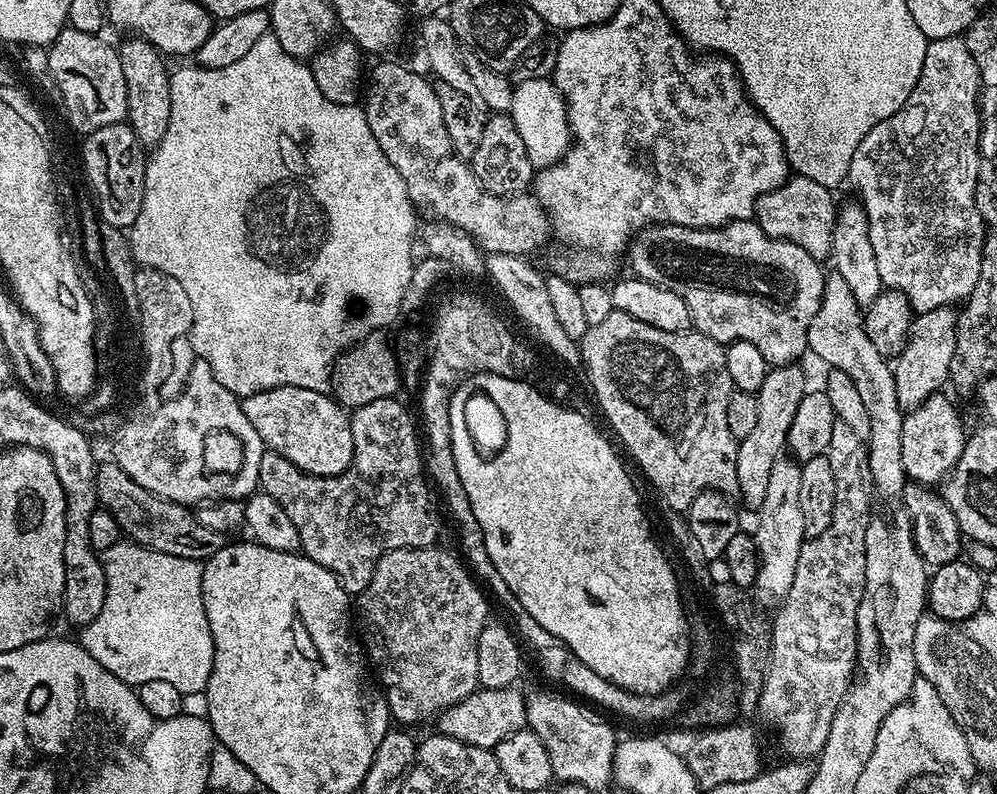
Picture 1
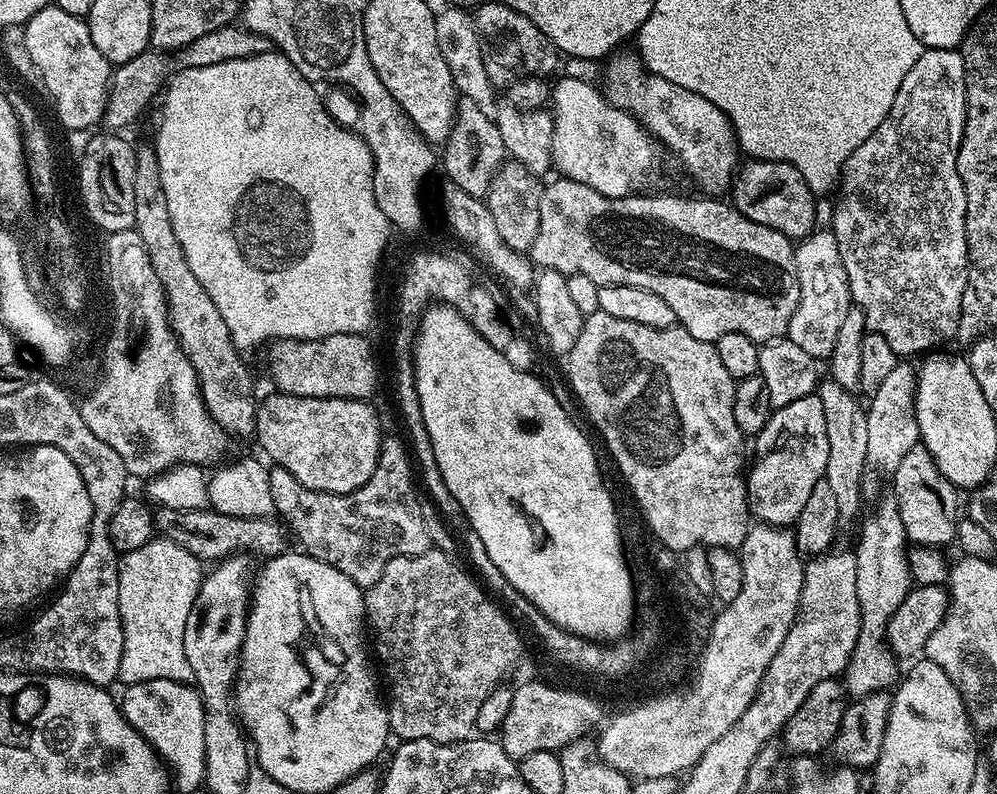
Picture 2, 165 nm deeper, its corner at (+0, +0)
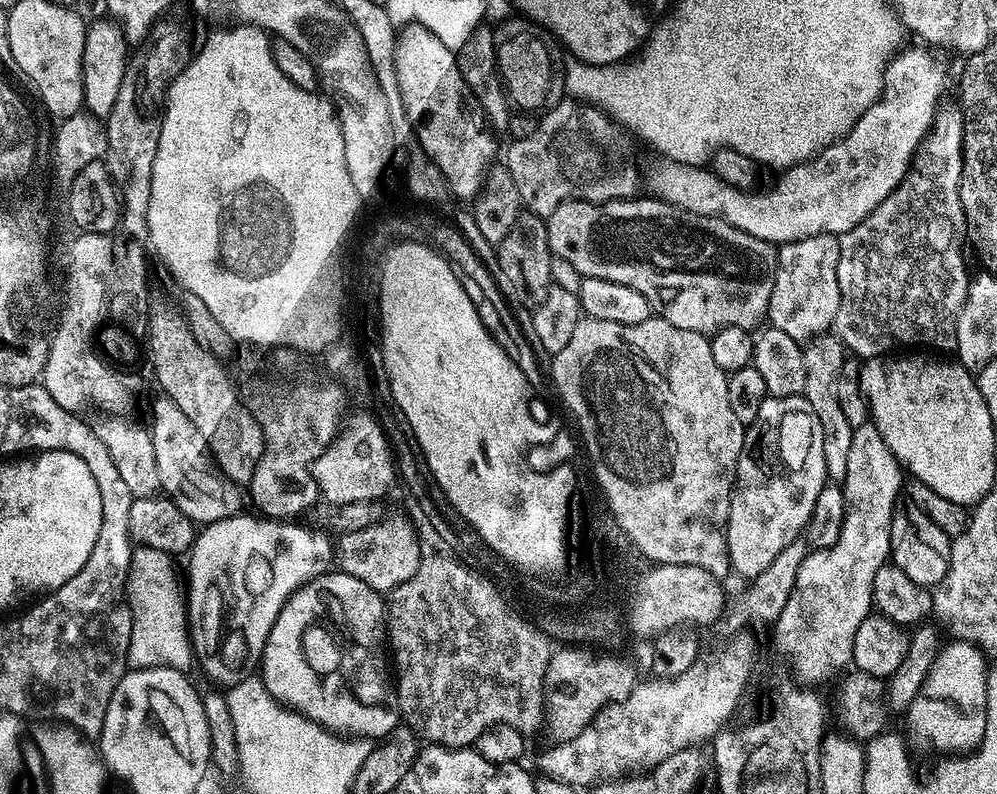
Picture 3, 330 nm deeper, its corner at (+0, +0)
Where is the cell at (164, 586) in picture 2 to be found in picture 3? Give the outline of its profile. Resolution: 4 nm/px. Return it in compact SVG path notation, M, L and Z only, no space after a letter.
M143 546L132 549L127 590L128 604L132 607L132 637L128 647L128 662L132 668L173 668L187 673L188 667L194 664L190 608L172 560L173 557L162 550Z

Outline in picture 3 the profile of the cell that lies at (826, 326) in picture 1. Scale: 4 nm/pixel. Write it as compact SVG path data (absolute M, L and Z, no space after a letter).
M811 236L798 242L779 245L767 323L782 330L782 334L790 334L790 338L801 342L827 333L833 327L840 307L839 257L840 241L834 236Z

